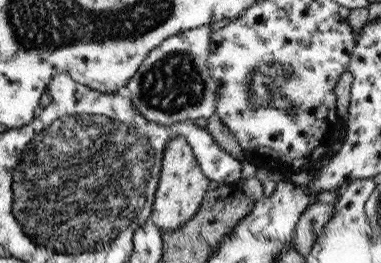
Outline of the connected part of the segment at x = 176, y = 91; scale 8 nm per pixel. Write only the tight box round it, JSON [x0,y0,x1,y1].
[127,24,218,126]

